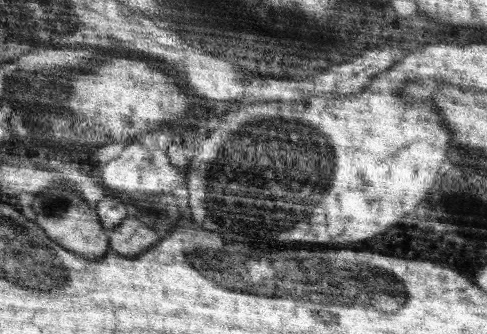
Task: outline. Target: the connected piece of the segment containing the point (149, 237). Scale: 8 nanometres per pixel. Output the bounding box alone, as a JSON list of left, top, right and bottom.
[109,213,159,257]

